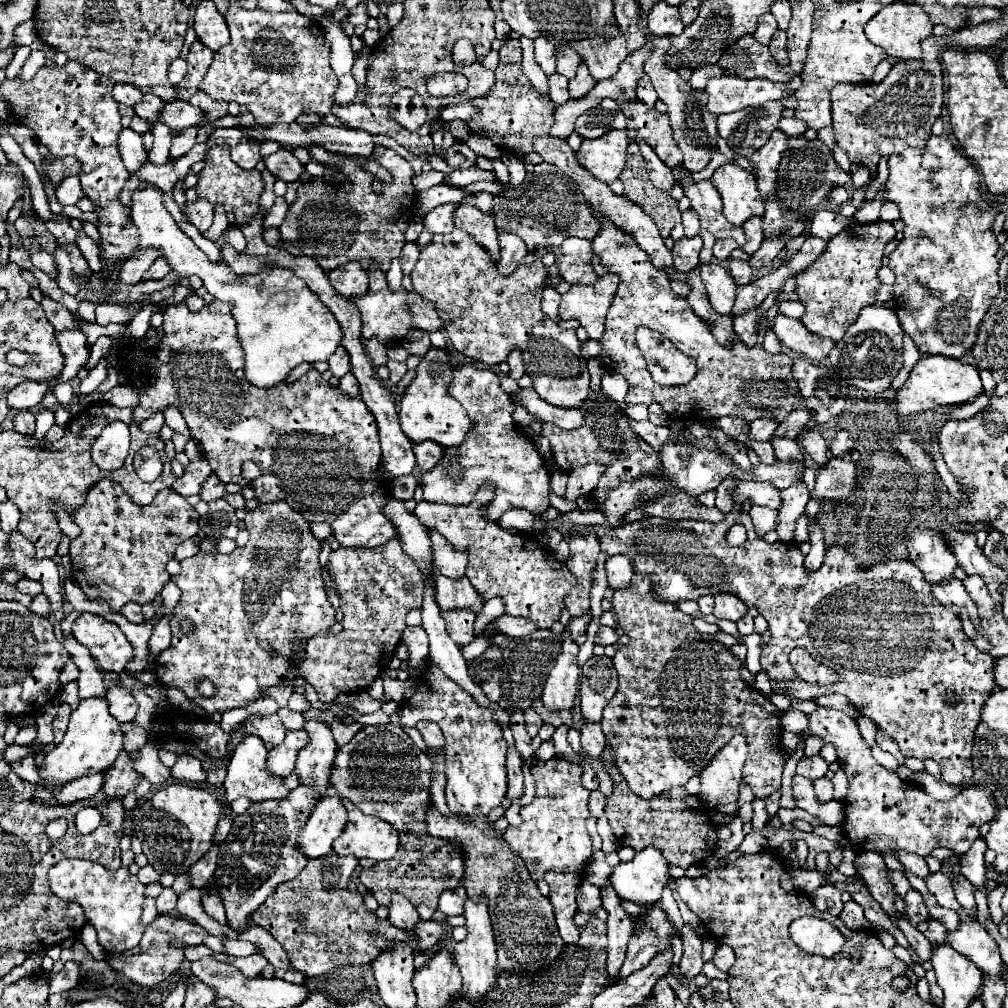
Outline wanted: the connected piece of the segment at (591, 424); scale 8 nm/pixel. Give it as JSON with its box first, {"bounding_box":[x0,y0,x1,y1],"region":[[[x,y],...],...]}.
{"bounding_box":[540,390,658,510],"region":[[[590,390],[590,396],[586,404],[582,404],[582,408],[586,410],[586,416],[580,428],[562,430],[550,422],[544,422],[540,434],[550,440],[552,454],[560,470],[574,470],[592,462],[606,466],[598,480],[598,486],[592,490],[592,498],[600,510],[606,502],[606,492],[610,492],[610,488],[616,488],[620,482],[638,480],[638,476],[658,476],[658,452],[632,432],[630,416],[626,414],[624,406],[610,400],[604,392],[598,394]]]}

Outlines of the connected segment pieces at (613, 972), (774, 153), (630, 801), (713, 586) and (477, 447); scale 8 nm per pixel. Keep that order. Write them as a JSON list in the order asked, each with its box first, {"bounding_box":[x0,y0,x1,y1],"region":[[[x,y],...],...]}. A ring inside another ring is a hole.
[{"bounding_box":[600,884,634,988],"region":[[[610,884],[606,886],[606,890],[602,890],[600,896],[602,896],[602,906],[610,914],[608,916],[608,962],[606,962],[608,982],[604,986],[604,988],[608,988],[608,984],[614,984],[618,980],[618,972],[624,964],[624,954],[626,954],[628,940],[632,938],[634,924],[632,924],[630,916],[622,910],[620,898],[610,888]]]},{"bounding_box":[750,130,788,198],"region":[[[778,130],[774,132],[774,136],[770,136],[770,140],[758,150],[754,152],[754,156],[750,156],[750,160],[756,164],[758,172],[756,172],[756,180],[758,180],[758,190],[760,194],[766,198],[774,192],[774,182],[776,182],[776,168],[780,164],[782,154],[786,152],[786,144],[788,144],[788,136]]]},{"bounding_box":[604,766,718,868],"region":[[[616,766],[608,768],[608,774],[614,782],[614,792],[608,798],[604,816],[610,820],[612,832],[616,834],[618,840],[622,840],[624,846],[632,846],[634,850],[654,846],[660,852],[664,852],[670,864],[680,866],[680,868],[700,864],[706,856],[714,852],[716,842],[718,842],[716,826],[710,822],[708,810],[702,808],[696,796],[688,794],[684,788],[670,788],[654,796],[652,800],[644,800],[628,790],[626,780],[622,778]]]},{"bounding_box":[595,512,996,786],"region":[[[728,512],[720,524],[694,520],[668,522],[659,517],[645,517],[640,522],[630,522],[612,530],[603,525],[595,528],[602,552],[610,556],[628,556],[634,562],[636,574],[650,576],[652,592],[658,600],[680,602],[698,600],[706,594],[730,592],[738,594],[748,606],[756,606],[768,620],[772,634],[762,650],[760,664],[772,682],[786,686],[784,694],[774,690],[770,694],[770,700],[778,704],[780,710],[788,710],[792,700],[812,700],[820,694],[844,694],[862,716],[874,720],[898,742],[904,756],[936,760],[942,768],[944,782],[958,786],[972,776],[974,730],[982,718],[982,704],[986,704],[986,696],[990,696],[996,686],[994,658],[974,648],[970,638],[962,632],[960,620],[934,598],[932,584],[926,582],[922,572],[910,564],[910,560],[894,560],[894,556],[890,556],[864,568],[850,550],[834,544],[826,550],[824,564],[818,570],[808,570],[804,566],[804,556],[794,542],[764,542],[754,534],[752,520],[746,512]],[[734,524],[744,524],[748,532],[748,540],[738,548],[726,544],[726,532]],[[794,646],[804,646],[818,662],[834,666],[840,680],[834,686],[812,686],[800,680],[788,662],[788,654]]]},{"bounding_box":[420,366,550,522],"region":[[[462,366],[460,370],[454,370],[450,394],[464,406],[472,420],[472,428],[466,432],[462,446],[446,448],[442,462],[438,462],[430,472],[420,474],[424,500],[450,506],[470,504],[480,486],[492,484],[496,486],[496,496],[490,504],[482,506],[486,520],[490,522],[498,522],[498,518],[510,508],[524,508],[532,514],[546,510],[550,506],[550,474],[544,468],[544,460],[536,452],[534,442],[528,440],[514,424],[514,404],[500,388],[500,376],[488,368],[480,370],[474,366]]]}]

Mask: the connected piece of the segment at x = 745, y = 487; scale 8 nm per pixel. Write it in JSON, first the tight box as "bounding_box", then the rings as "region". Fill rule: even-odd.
{"bounding_box":[734,480,782,508],"region":[[[758,480],[738,482],[736,492],[734,492],[734,502],[742,504],[746,498],[750,498],[752,504],[760,504],[760,506],[768,506],[768,508],[782,506],[780,490],[774,488],[774,484],[766,484],[766,482],[758,482]]]}

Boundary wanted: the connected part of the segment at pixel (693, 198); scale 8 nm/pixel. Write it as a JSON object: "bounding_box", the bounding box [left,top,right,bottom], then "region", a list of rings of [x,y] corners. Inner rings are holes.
{"bounding_box":[680,166,744,246],"region":[[[682,166],[680,184],[684,188],[686,198],[692,202],[692,208],[698,212],[702,228],[708,230],[714,238],[734,238],[738,246],[744,242],[742,228],[730,224],[722,216],[722,196],[718,196],[718,190],[710,180],[692,180],[692,172]]]}

